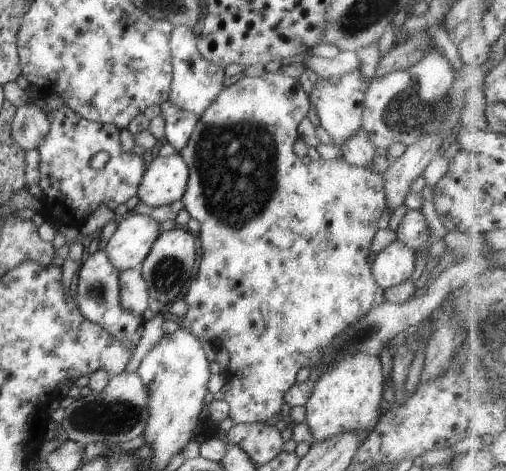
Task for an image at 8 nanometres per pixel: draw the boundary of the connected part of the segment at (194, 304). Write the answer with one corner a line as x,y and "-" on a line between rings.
265,71
257,77
245,76
236,83
223,87
214,103
199,117
188,143
179,151
190,172
181,201
184,204
183,208
200,223
199,239
202,249
198,273
188,282
190,288
184,297
188,303
188,311
179,323
192,335
216,345
218,350
228,351
230,363
226,372
226,382
229,388
224,400
229,405
229,417
233,419
234,424
266,422
280,412
285,403
284,395
296,383
298,371
302,367
316,367
322,357
322,350
338,333
348,329
374,305
385,300
383,289
376,283
371,267
366,261
370,253
370,244
379,230
378,219
382,217
384,210
387,210
384,177
369,169
350,165
344,159
320,160
319,163
312,162
308,166
302,163
302,158
294,154
292,147
299,138
298,125
308,115
309,109
308,94
294,78
282,75
279,71

